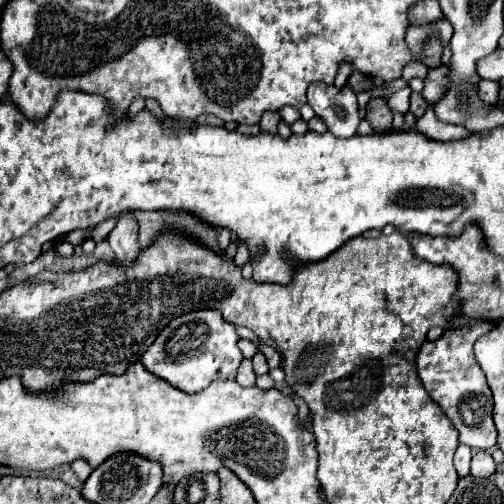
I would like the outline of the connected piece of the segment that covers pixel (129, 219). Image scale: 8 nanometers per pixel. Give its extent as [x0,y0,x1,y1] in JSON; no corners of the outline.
[108,212,138,264]

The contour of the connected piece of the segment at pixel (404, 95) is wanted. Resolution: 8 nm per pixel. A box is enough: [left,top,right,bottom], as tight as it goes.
[388,86,412,114]

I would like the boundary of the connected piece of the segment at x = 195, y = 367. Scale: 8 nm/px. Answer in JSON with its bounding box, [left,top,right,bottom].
[142,310,242,394]

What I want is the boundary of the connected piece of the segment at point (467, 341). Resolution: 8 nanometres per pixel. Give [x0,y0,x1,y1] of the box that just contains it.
[418,320,496,450]

